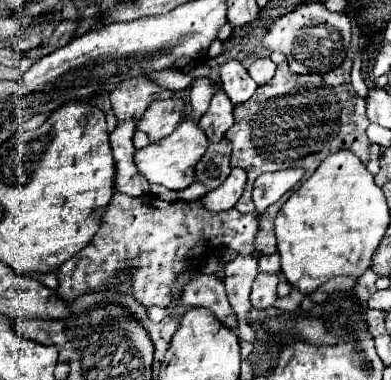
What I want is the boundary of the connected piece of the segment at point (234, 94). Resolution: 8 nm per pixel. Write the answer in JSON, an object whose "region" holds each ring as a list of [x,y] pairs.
{"region":[[[228,60],[224,66],[220,66],[220,78],[222,78],[222,90],[226,92],[234,108],[248,102],[254,90],[258,88],[258,84],[250,78],[248,70],[236,60]]]}

